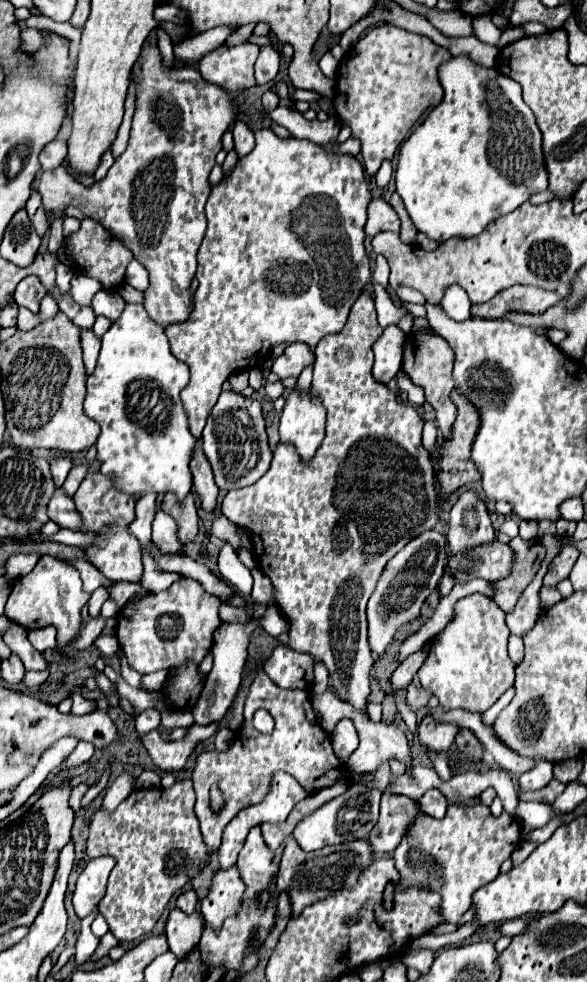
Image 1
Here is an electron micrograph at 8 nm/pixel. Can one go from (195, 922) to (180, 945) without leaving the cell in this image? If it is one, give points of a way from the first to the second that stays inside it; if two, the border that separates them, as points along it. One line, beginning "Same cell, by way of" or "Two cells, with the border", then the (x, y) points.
Same cell, by way of (183, 934)

